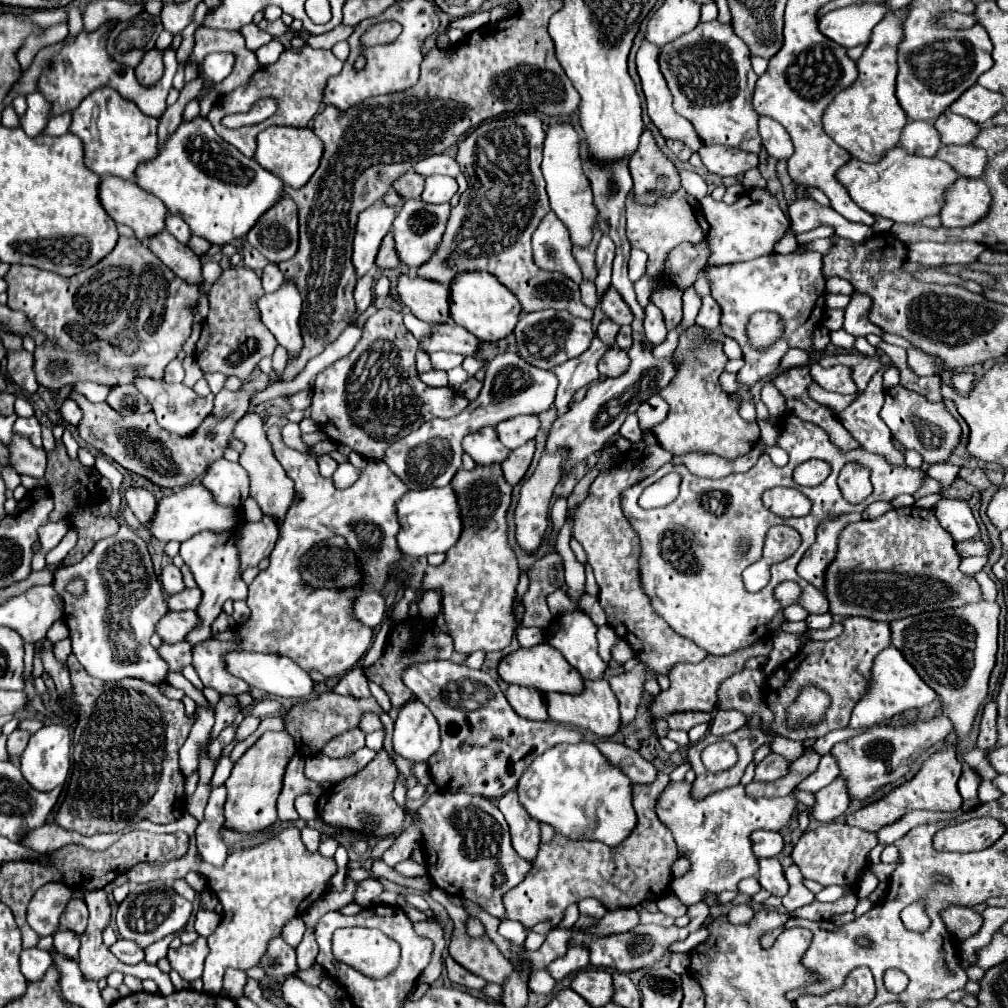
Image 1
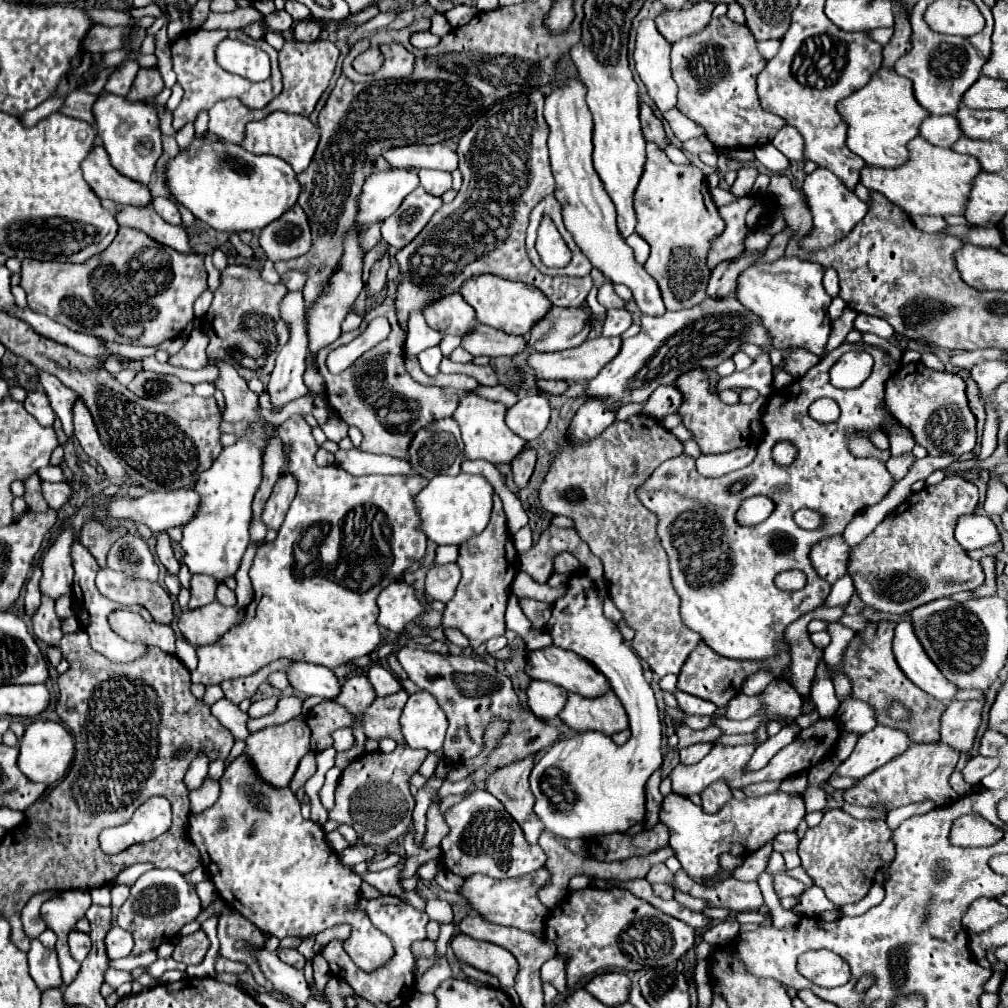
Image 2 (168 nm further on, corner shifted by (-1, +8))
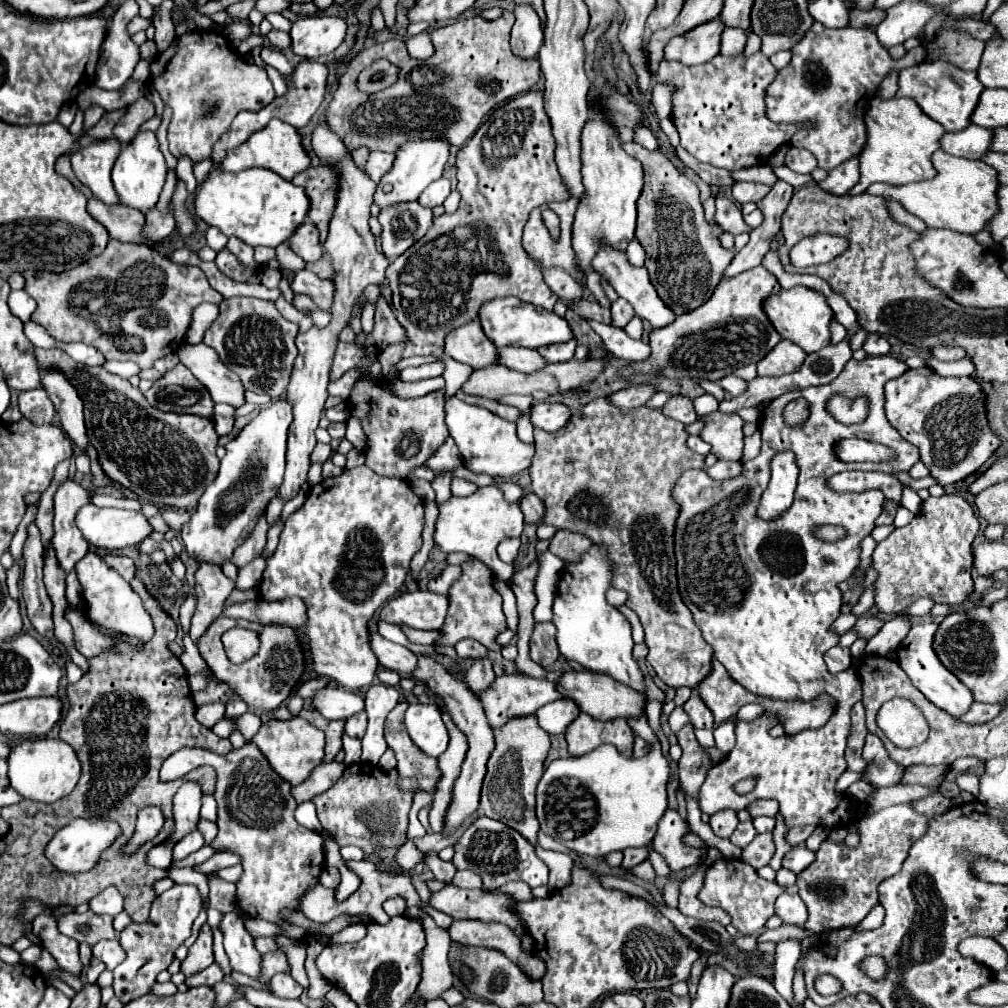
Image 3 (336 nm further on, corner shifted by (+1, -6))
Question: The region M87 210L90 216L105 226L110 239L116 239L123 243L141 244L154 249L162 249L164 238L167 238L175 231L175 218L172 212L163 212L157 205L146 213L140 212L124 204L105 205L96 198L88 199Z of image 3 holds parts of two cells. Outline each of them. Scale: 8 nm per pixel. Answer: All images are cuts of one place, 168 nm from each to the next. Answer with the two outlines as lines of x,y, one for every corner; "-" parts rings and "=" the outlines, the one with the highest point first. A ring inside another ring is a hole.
94,197
88,199
87,210
90,216
105,226
110,239
162,249
163,242
150,241
144,234
145,213
124,204
105,205
=
157,205
145,213
144,234
150,241
162,241
175,231
175,218
172,212
163,212

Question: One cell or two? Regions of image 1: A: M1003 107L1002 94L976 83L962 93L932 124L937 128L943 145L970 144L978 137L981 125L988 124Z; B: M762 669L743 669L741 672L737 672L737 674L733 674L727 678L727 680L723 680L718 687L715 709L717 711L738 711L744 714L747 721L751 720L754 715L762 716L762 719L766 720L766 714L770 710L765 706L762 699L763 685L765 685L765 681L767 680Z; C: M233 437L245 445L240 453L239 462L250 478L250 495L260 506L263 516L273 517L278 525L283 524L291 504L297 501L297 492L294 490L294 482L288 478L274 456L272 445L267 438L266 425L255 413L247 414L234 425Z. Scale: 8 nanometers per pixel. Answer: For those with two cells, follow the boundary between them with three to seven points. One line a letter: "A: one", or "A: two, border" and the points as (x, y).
A: two, border (947, 109), (968, 117), (980, 125)
B: one
C: one

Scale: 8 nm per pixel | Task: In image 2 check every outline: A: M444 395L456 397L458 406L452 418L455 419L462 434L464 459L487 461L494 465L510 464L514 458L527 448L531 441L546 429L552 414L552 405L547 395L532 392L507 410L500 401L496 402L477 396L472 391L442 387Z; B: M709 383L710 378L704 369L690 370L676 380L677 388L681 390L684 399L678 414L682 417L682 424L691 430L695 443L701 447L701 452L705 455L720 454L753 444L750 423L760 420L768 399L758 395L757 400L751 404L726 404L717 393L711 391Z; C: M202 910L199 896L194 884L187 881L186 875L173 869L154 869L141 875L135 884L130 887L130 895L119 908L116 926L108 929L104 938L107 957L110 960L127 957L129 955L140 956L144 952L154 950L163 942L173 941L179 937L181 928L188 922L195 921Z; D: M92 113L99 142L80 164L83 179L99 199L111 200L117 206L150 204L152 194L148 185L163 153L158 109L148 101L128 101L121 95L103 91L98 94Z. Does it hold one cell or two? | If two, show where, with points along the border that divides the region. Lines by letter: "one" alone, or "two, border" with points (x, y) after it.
A: two, border (507, 410), (505, 414), (506, 425), (527, 441)
B: one
C: two, border (118, 925), (132, 935), (133, 947), (130, 951), (131, 954)
D: two, border (99, 142), (108, 156), (111, 165), (120, 174), (147, 185)

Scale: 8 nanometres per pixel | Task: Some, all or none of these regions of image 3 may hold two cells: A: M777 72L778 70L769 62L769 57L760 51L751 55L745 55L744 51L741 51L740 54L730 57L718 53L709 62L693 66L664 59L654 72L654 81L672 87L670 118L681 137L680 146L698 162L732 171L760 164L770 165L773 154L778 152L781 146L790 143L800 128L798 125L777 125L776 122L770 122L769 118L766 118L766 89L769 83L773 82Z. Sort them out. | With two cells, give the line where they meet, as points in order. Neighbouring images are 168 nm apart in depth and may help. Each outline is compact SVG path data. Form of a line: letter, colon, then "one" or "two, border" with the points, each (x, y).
A: one

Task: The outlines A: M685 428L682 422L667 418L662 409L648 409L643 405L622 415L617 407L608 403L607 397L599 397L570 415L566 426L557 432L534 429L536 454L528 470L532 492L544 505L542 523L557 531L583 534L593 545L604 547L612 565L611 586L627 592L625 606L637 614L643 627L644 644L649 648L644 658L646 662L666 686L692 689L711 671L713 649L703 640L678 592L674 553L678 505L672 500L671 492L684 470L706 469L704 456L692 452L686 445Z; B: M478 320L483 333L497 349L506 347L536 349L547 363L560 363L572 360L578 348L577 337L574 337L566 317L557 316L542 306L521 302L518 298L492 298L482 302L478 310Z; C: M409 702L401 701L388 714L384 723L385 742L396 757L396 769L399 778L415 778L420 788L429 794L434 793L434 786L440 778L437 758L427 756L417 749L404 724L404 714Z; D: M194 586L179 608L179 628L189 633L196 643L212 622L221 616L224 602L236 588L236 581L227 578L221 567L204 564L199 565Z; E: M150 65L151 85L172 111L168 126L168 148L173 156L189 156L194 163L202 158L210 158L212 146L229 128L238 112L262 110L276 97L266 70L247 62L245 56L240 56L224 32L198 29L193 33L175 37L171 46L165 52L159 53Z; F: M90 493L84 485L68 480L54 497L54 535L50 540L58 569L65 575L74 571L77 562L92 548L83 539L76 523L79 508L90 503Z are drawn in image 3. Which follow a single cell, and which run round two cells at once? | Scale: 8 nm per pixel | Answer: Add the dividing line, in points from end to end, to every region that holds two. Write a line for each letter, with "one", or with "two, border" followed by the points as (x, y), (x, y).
A: one
B: two, border (573, 337), (566, 341), (548, 343), (535, 348)
C: one
D: two, border (192, 590), (196, 602), (195, 609), (190, 618), (188, 632)
E: one
F: one

